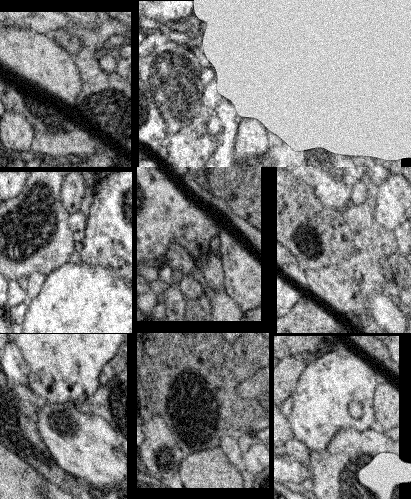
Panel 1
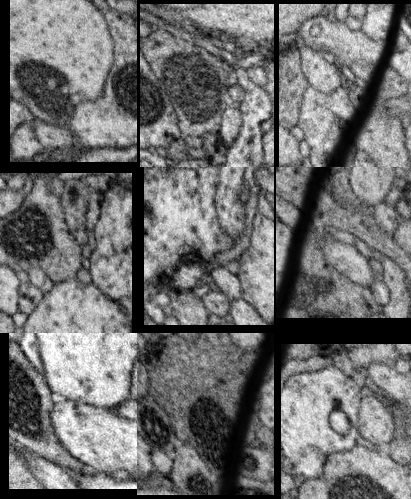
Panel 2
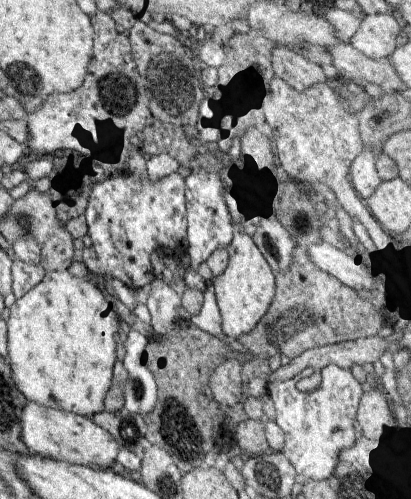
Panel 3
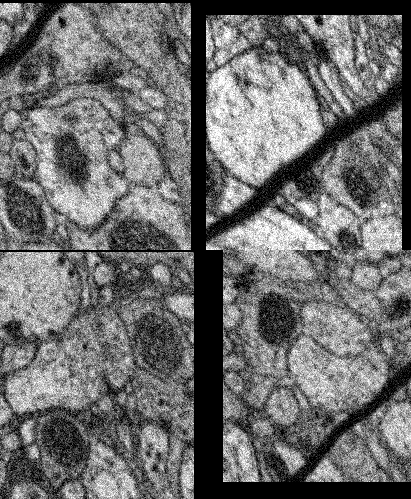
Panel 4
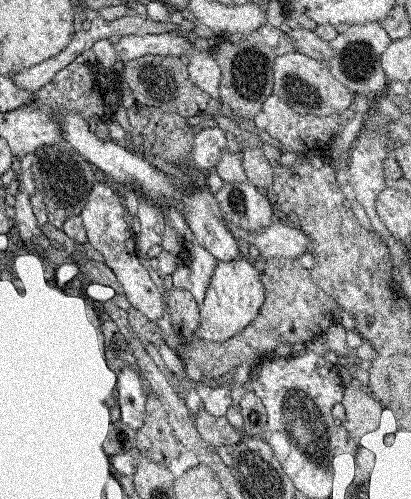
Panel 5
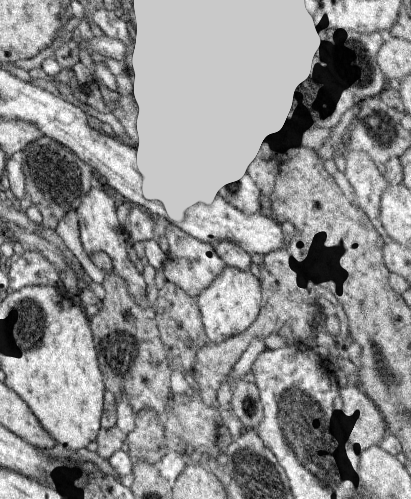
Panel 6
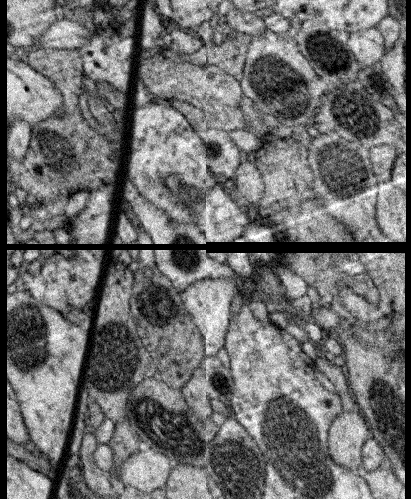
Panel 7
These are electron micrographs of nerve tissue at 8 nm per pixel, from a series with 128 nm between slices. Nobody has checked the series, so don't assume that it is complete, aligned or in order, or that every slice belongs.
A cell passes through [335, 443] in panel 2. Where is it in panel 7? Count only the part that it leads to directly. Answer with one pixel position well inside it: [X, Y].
[278, 399]

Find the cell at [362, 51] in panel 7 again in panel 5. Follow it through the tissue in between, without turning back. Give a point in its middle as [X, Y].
[401, 62]

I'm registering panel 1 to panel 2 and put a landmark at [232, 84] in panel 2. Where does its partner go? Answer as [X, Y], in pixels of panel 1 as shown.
[204, 81]

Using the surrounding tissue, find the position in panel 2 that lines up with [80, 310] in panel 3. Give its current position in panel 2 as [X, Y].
[88, 321]

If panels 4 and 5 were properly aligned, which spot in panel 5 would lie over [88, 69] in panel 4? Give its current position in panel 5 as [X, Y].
[319, 328]

